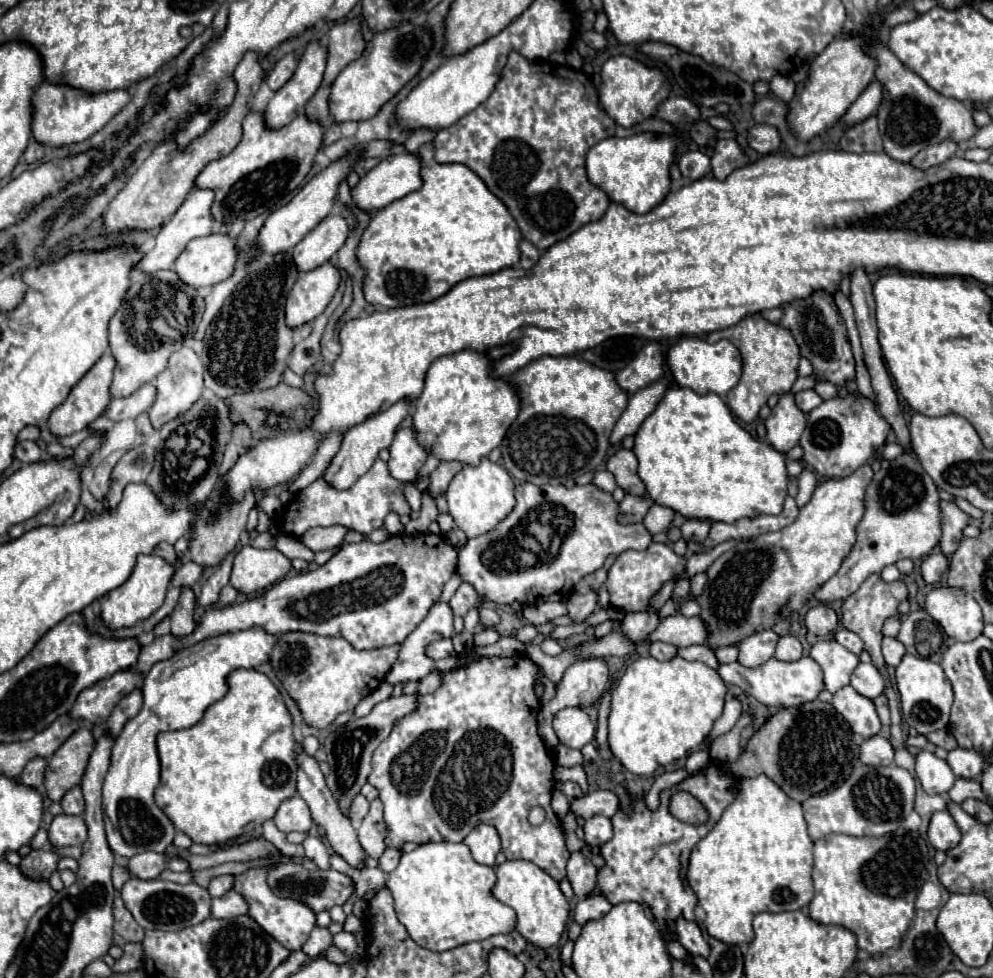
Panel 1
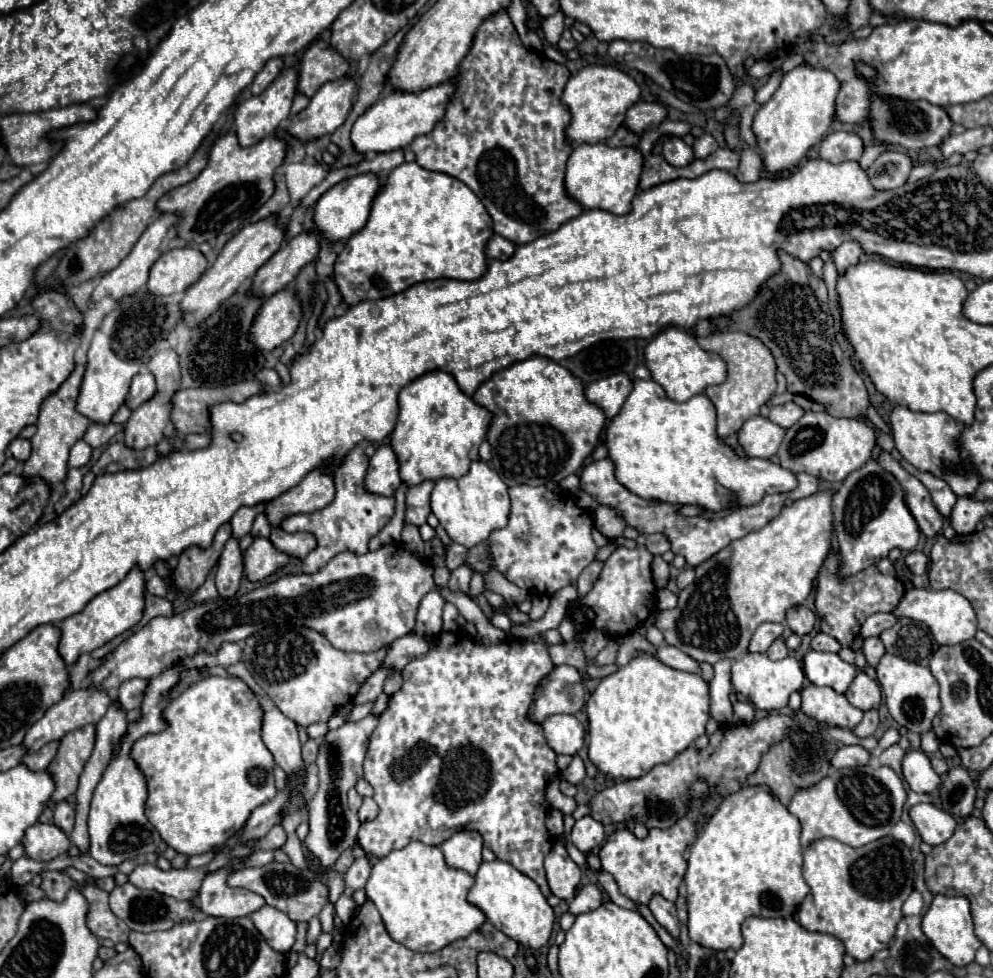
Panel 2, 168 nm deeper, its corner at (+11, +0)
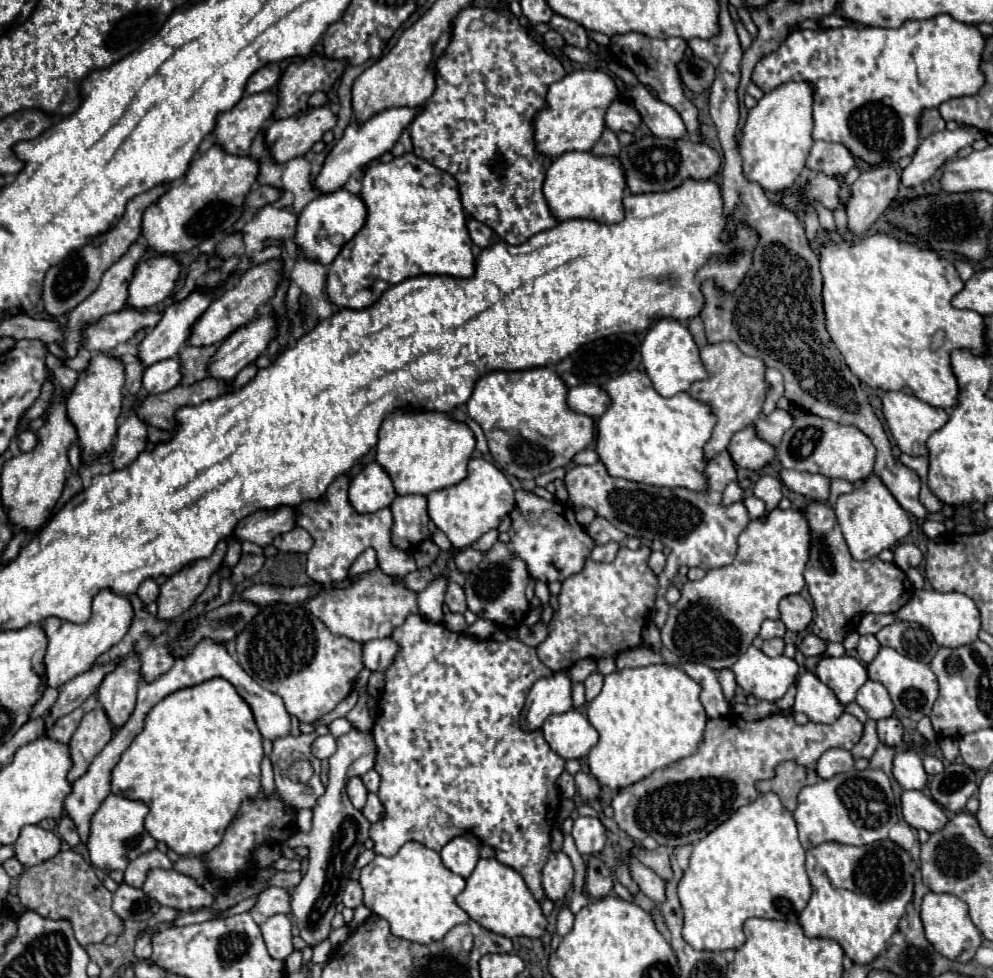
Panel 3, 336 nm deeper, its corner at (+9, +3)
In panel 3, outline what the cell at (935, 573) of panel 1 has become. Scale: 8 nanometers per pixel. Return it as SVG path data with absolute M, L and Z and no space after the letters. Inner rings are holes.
M900 543L894 547L894 563L902 569L908 571L912 567L918 567L918 563L922 561L922 553L916 545L910 543Z

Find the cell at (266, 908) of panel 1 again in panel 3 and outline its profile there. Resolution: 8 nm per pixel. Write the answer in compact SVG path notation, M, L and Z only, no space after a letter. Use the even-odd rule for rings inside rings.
M272 915L266 919L266 923L260 925L260 929L262 929L262 937L268 947L270 957L274 957L278 961L286 961L286 957L294 951L288 917L286 915Z

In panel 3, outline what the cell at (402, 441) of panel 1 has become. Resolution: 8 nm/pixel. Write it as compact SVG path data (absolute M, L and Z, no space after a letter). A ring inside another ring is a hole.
M378 463L366 465L350 483L348 501L356 513L376 513L392 503L396 491Z

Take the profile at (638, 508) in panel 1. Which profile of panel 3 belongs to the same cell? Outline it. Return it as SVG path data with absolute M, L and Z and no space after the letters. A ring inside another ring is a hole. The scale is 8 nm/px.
M594 517L592 523L586 525L586 533L596 545L604 545L608 541L624 541L626 535L618 531L614 525L610 525L604 517Z

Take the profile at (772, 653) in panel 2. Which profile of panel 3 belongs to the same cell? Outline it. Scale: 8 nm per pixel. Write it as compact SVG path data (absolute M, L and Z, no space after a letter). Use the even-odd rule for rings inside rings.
M766 639L762 641L762 651L770 657L776 657L776 655L782 655L784 651L784 641L782 639Z

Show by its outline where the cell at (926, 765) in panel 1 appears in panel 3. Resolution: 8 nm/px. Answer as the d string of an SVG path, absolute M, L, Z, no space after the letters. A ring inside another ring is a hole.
M898 751L892 763L892 775L902 789L922 789L926 785L926 771L922 759L914 751Z

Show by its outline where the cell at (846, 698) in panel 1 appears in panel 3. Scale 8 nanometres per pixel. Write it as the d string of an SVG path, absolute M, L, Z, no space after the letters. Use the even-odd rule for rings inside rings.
M804 671L796 679L796 701L794 711L804 713L814 723L834 723L842 713L844 705L836 699L834 691L824 685L816 673Z

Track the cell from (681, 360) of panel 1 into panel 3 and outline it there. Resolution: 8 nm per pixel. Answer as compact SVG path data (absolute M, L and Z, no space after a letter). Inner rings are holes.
M674 319L656 321L648 329L640 351L642 351L642 363L646 367L646 373L652 379L654 389L662 397L672 397L680 391L688 391L694 381L708 377L708 371L704 369L704 365L700 361L698 347L696 347L690 331L680 321L674 321Z

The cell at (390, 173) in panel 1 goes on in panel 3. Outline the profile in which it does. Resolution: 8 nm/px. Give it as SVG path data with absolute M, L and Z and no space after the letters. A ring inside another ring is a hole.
M338 189L334 193L316 197L314 201L310 201L300 211L294 243L298 247L298 253L306 261L316 261L316 263L328 267L334 261L334 257L340 253L344 241L350 241L362 229L364 221L366 221L366 205L364 205L364 201L358 195L348 193L346 189Z

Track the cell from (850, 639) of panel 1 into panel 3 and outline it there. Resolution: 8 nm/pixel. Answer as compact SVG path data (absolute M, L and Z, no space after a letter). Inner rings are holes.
M814 633L806 635L806 637L802 639L802 643L798 645L798 651L804 653L804 655L822 655L824 649L826 649L826 643L824 643L820 637L816 637Z

